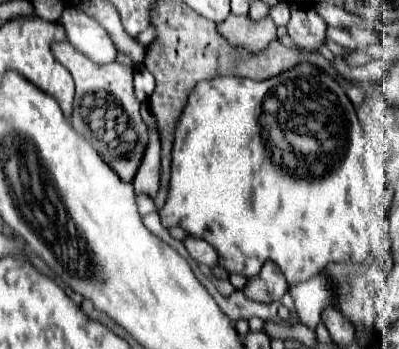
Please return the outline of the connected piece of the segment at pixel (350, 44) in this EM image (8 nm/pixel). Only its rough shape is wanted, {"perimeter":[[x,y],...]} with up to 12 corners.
{"perimeter":[[327,25],[326,38],[346,48],[357,47],[347,29]]}

